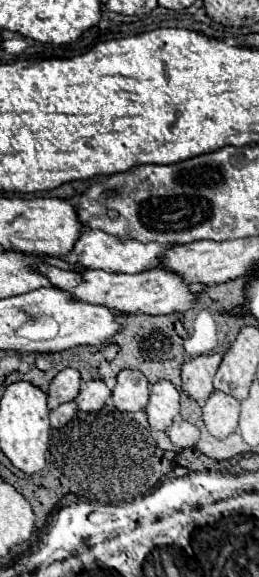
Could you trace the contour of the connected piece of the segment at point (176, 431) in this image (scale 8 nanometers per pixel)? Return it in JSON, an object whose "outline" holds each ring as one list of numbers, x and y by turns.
{"outline":[[177,417,169,427,169,439,177,449,187,449,199,441,199,429,189,421]]}

